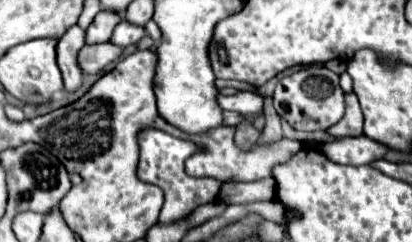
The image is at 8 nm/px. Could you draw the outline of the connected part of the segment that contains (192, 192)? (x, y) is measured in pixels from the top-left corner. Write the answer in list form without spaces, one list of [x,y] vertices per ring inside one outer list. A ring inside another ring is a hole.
[[[145,130],[139,138],[141,154],[139,154],[139,164],[137,164],[137,176],[143,182],[151,182],[155,186],[161,186],[165,194],[165,204],[161,208],[157,224],[173,224],[179,220],[185,220],[197,206],[211,204],[219,198],[221,190],[221,180],[217,178],[191,178],[185,172],[185,152],[199,152],[203,150],[195,142],[189,140],[179,140],[171,134],[159,132],[159,130]]]

